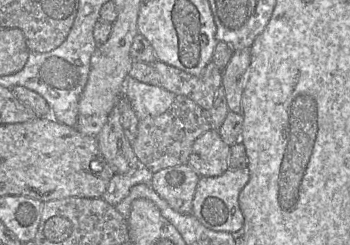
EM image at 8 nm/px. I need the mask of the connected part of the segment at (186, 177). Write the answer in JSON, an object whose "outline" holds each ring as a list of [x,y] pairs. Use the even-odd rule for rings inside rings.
{"outline":[[[182,164],[154,173],[150,186],[174,211],[190,214],[199,178],[188,164]]]}

